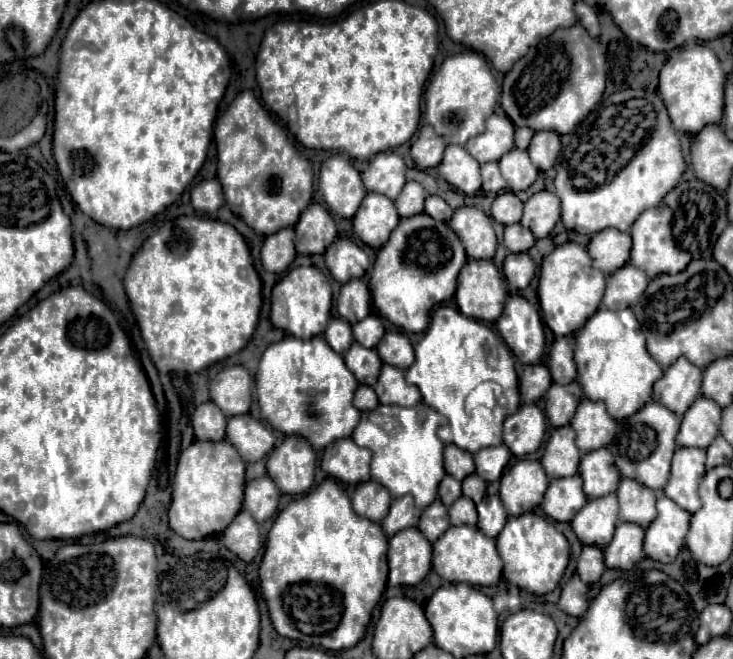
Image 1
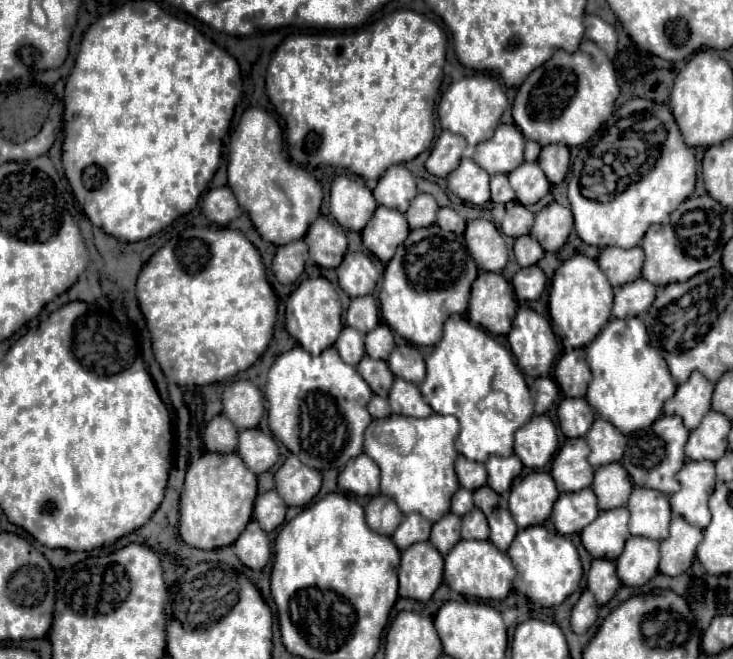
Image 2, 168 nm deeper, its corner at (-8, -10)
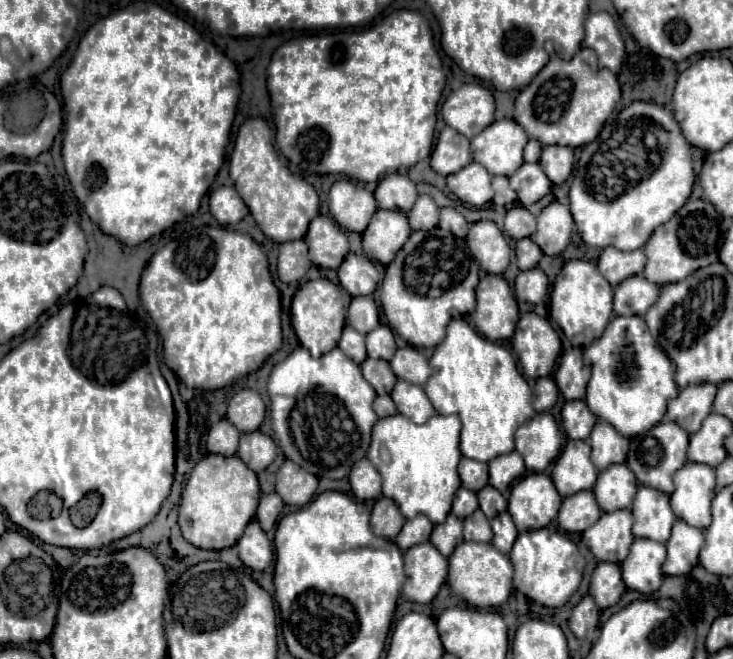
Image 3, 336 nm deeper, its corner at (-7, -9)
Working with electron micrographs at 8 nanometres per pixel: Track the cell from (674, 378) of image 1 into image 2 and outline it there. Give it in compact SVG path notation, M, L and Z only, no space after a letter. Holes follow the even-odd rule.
M699 371L691 373L687 383L681 383L675 395L665 403L663 415L679 415L687 429L695 429L705 413L711 409L713 383L699 375Z

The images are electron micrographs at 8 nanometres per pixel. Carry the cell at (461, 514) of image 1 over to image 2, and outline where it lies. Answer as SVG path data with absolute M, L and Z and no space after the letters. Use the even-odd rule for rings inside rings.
M473 509L467 515L461 517L461 537L463 539L487 539L489 537L489 525L483 515L483 511Z

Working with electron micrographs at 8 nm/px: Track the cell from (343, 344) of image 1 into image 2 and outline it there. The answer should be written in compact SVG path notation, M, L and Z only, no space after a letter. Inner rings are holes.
M343 327L339 339L335 341L335 347L337 347L341 359L349 365L357 365L359 359L365 355L363 335L359 331L355 331L353 327Z

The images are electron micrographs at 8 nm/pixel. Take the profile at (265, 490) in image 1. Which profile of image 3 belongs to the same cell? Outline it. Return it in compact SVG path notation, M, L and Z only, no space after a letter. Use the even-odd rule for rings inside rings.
M276 492L266 494L266 496L260 498L258 510L256 510L256 520L258 520L258 524L262 526L264 532L268 532L268 530L274 528L278 516L282 512L282 508L284 508L284 502L282 502L282 498Z

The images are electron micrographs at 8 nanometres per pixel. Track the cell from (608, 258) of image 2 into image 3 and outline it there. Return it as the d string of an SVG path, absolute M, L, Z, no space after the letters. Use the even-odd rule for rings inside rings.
M610 246L610 248L604 248L604 252L598 258L598 270L612 286L618 286L622 280L630 276L642 274L644 264L646 264L644 250L622 252Z

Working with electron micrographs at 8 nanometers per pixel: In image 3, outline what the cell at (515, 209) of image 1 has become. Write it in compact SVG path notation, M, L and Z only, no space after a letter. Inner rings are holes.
M516 206L516 208L508 210L506 220L504 220L504 232L510 238L514 238L514 240L528 238L534 234L534 230L536 230L536 216L530 214L524 206Z

